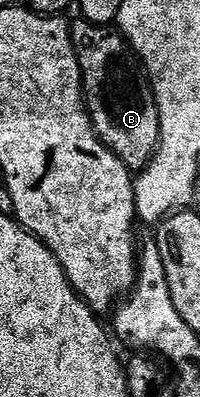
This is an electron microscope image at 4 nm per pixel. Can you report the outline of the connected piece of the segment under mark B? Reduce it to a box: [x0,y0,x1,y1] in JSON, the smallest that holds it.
[70,20,158,172]

